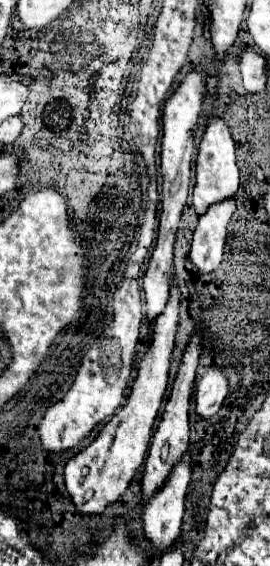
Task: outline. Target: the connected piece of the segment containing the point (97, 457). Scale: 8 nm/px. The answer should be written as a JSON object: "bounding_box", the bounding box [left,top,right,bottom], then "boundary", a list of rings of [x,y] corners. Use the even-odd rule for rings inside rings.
{"bounding_box":[64,283,182,513],"boundary":[[[174,283],[174,289],[170,291],[170,301],[166,303],[166,309],[158,315],[158,321],[154,323],[154,333],[150,333],[150,341],[146,343],[146,353],[140,361],[138,375],[132,383],[132,391],[130,391],[132,397],[126,401],[124,407],[118,409],[116,415],[110,417],[110,421],[98,431],[94,441],[90,441],[88,447],[78,451],[66,463],[64,469],[66,491],[70,493],[80,513],[102,513],[106,505],[118,501],[120,495],[126,491],[130,479],[134,477],[136,469],[144,461],[152,427],[168,385],[170,357],[172,357],[174,337],[180,319],[180,301],[182,301],[180,289]]]}

